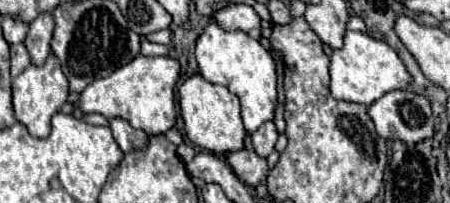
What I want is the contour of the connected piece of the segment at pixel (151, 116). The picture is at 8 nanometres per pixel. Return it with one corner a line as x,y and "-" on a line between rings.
138,54
132,62
118,68
106,78
94,80
80,94
80,110
90,114
98,112
106,118
124,118
134,128
146,134
166,134
176,126
176,100
174,90
180,80
180,64
168,56
142,56

